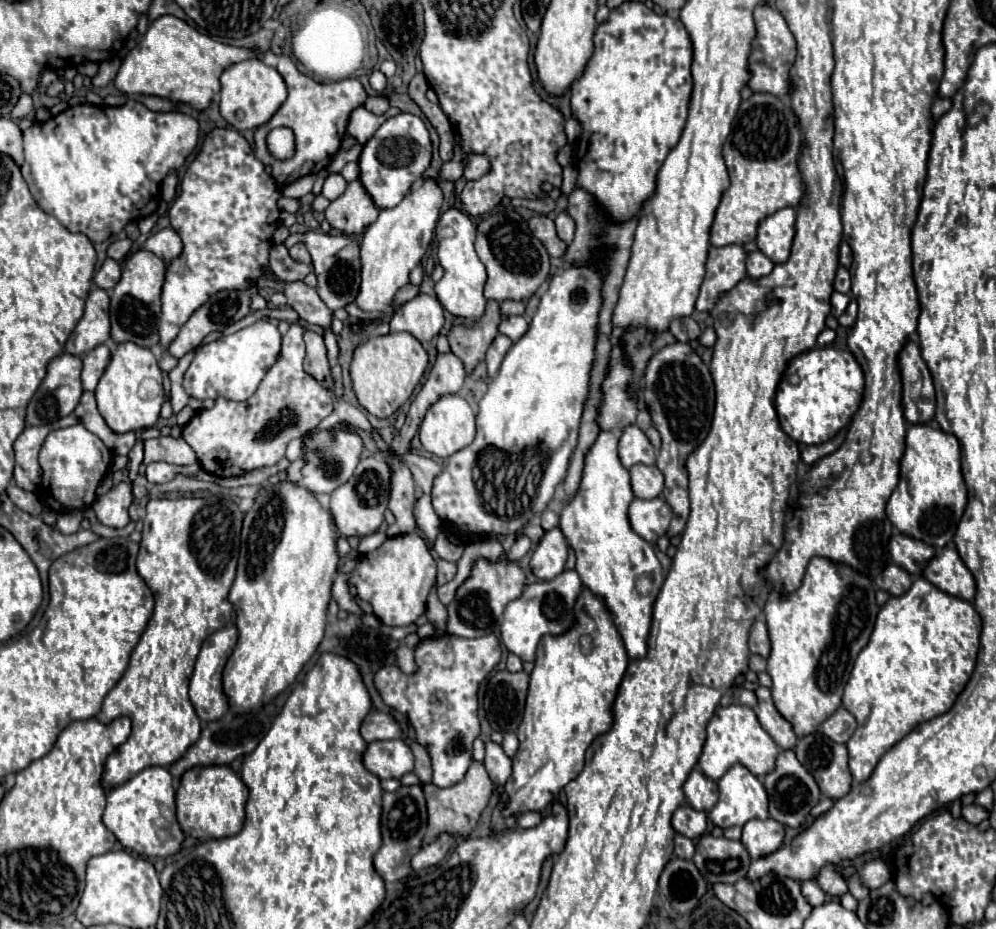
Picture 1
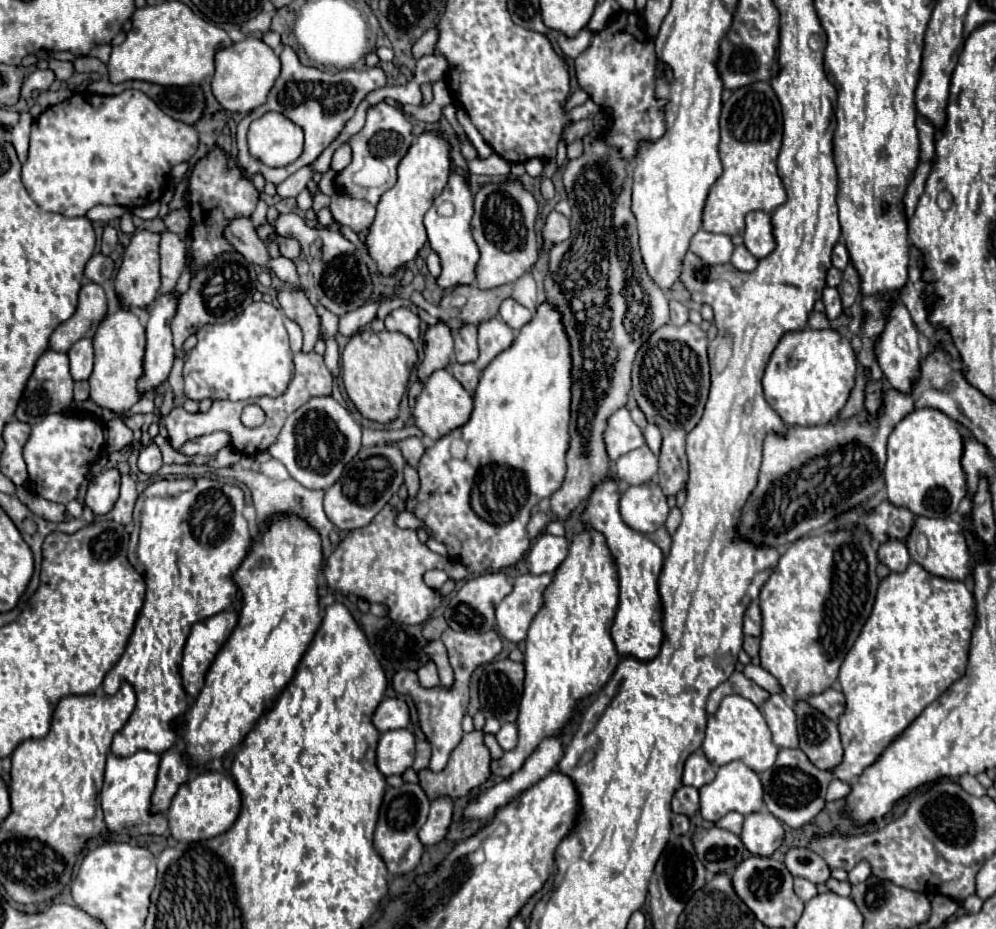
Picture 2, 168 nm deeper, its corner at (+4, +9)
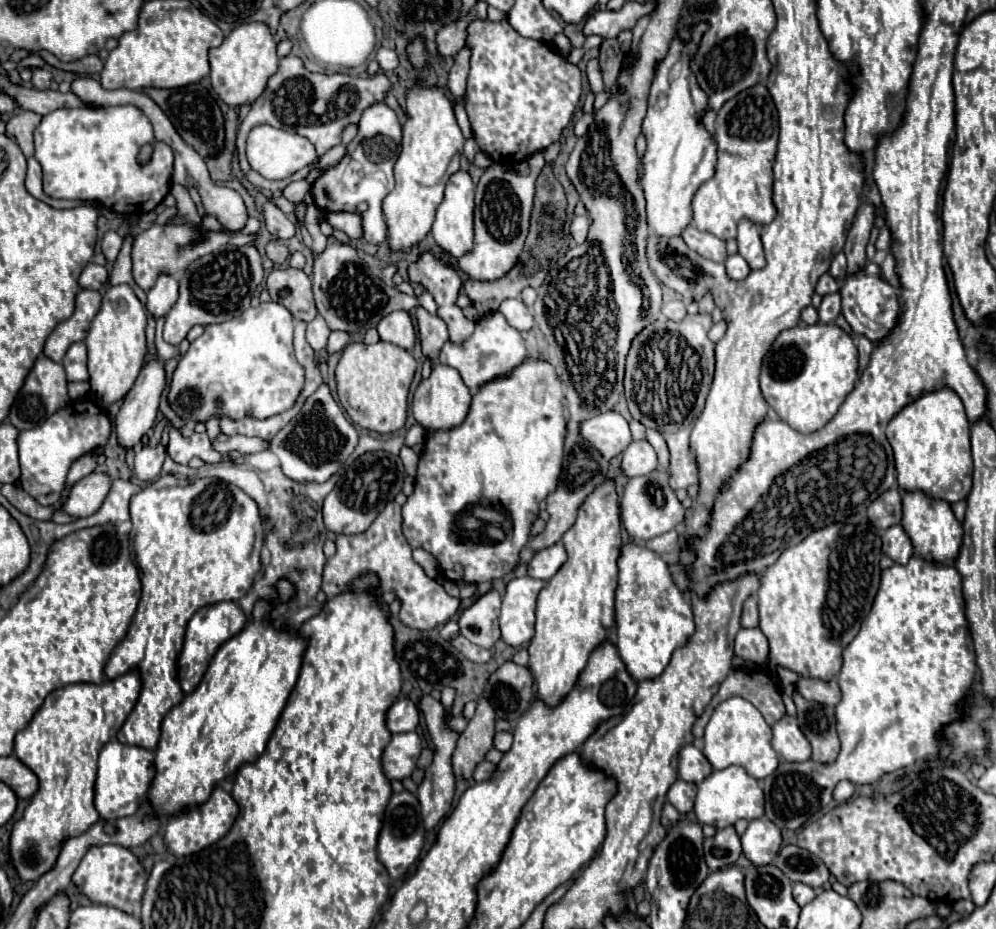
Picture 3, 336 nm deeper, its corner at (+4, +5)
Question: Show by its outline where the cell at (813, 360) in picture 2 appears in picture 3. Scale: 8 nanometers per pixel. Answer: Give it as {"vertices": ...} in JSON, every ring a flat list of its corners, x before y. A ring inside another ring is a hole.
{"vertices":[[812,324,778,334,762,362,760,390,780,420,802,434,812,434,834,418,856,380,858,352,852,338,834,324]]}

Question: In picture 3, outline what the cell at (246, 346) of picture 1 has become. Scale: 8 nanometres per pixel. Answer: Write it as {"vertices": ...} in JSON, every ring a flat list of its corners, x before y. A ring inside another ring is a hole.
{"vertices":[[264,302,258,308,248,308,240,318,210,324,204,328,204,334,190,344,190,350,180,358,178,368,172,374,168,402,176,410,180,418,192,418,194,422,206,422,208,416,230,416,230,418,270,418,288,410,302,386,304,386,304,370,296,364,294,348,292,348,292,314,278,302]]}

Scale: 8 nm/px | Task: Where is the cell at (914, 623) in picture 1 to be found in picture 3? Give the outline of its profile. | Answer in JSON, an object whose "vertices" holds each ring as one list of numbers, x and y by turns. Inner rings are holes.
{"vertices":[[914,554,906,566,894,564,882,572,872,610,842,654,844,664,838,674,842,700,836,706,836,726,842,750,832,764,816,764,812,760,780,762,774,776,768,776,766,780,768,788,764,788,768,820,778,828,798,830,818,810,832,802,832,790,840,780,872,784,886,772,902,770,924,756,946,748,944,740,938,738,938,730,958,718,956,706,968,694,976,676,976,654,964,612,966,602,962,594,962,578,954,566,926,562]]}

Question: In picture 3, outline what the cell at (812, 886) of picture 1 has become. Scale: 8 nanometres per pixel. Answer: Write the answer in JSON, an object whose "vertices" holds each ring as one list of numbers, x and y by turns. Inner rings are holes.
{"vertices":[[800,882,794,884,794,900,798,902,798,906,806,906,806,904,812,902,814,898,816,898,816,894,814,894,814,890,812,890,810,886,800,884]]}

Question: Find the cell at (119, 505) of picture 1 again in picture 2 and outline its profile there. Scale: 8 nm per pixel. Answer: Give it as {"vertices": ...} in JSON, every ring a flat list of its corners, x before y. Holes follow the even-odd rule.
{"vertices":[[104,470,102,474,94,476,88,482,84,506,90,508,94,514,108,514,118,498,120,492,120,472,118,470]]}

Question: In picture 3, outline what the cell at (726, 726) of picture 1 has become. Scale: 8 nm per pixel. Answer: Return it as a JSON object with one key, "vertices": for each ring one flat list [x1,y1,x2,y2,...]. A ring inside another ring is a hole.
{"vertices":[[732,696,724,700,712,714,706,734,704,734,704,756,712,764,714,770,724,770,726,766,738,764,742,766,752,778,766,778,778,768,778,754,770,746,772,730,748,700,740,696]]}

